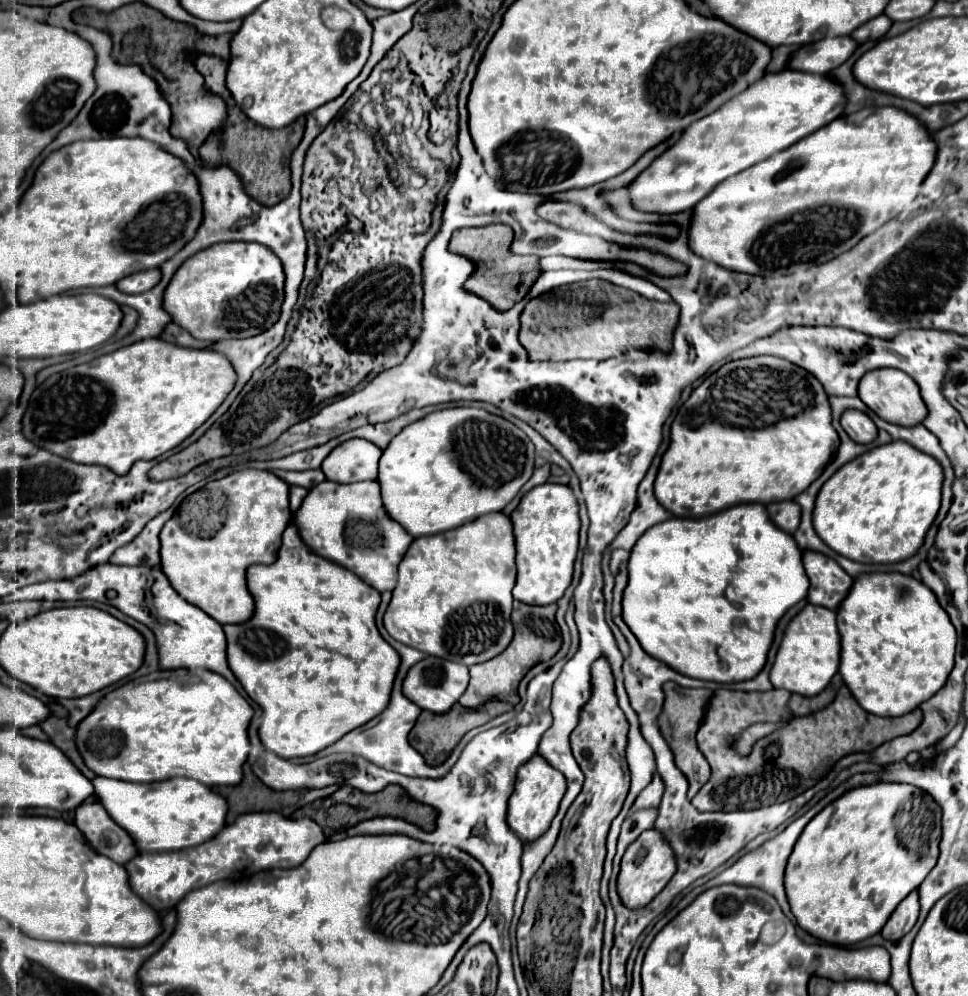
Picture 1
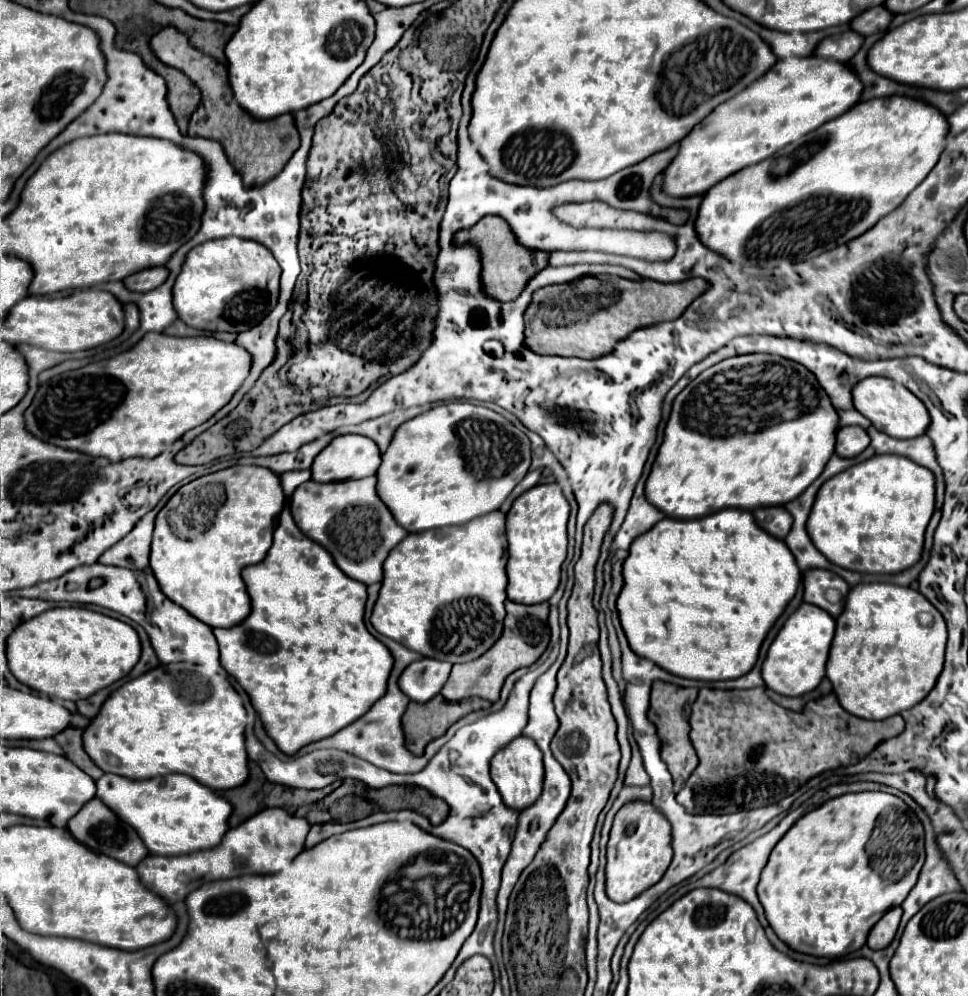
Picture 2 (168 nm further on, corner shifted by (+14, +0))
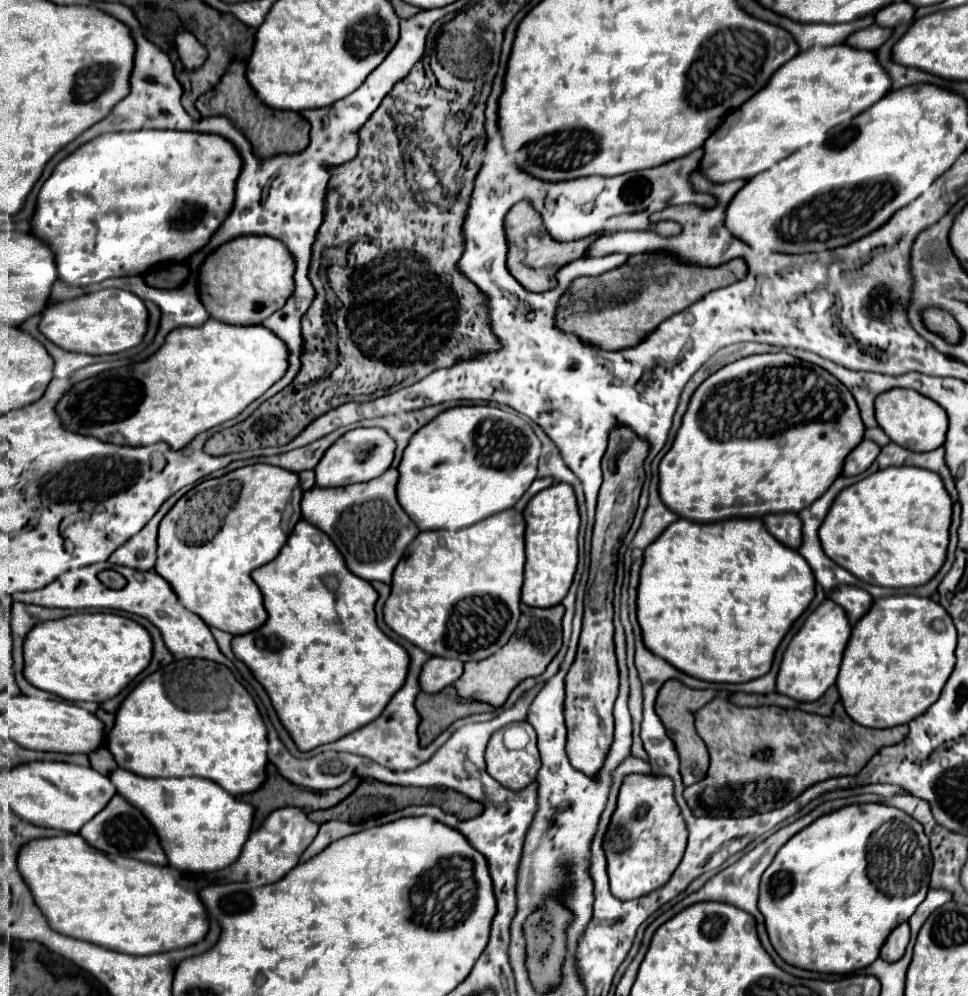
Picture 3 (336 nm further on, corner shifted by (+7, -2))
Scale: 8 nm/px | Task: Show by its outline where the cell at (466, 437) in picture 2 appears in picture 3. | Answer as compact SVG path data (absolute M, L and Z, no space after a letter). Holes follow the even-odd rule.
M456 406L412 436L398 466L398 498L420 530L460 530L512 508L536 478L540 440L520 416L496 406Z

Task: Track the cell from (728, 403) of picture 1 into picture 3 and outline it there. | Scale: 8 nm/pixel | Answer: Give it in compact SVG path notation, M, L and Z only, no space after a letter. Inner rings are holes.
M786 352L746 356L698 386L676 440L660 462L660 498L680 518L702 524L778 512L798 514L842 474L844 460L864 440L864 430L854 396L824 368Z

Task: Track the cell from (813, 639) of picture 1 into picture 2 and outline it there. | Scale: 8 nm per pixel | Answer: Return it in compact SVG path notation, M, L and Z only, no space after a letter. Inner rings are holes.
M801 604L783 624L777 638L769 646L761 676L767 688L783 696L801 696L815 690L825 676L829 646L835 634L835 620L813 604Z

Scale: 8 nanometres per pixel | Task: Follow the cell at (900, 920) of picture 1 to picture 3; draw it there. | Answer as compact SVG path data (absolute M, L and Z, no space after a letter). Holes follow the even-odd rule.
M904 922L904 924L900 924L900 926L888 936L886 944L882 946L880 958L886 960L886 962L896 962L898 958L904 956L908 942L910 942L910 926Z

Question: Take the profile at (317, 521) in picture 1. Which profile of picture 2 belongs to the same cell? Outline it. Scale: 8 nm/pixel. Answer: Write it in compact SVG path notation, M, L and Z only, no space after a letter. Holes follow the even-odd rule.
M375 476L329 484L309 480L291 496L291 514L299 530L309 540L321 544L349 578L365 586L383 580L383 562L387 554L407 536L407 530L395 522L387 506L379 500L375 484Z

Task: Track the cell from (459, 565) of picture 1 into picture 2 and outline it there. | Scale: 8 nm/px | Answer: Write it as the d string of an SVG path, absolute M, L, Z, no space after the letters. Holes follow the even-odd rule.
M495 510L485 516L477 516L461 526L445 526L437 530L425 530L419 534L409 534L383 564L383 584L379 598L375 602L371 624L373 628L403 644L421 656L445 660L451 664L471 662L483 656L501 636L505 608L503 602L507 576L507 538L505 538L505 514Z

